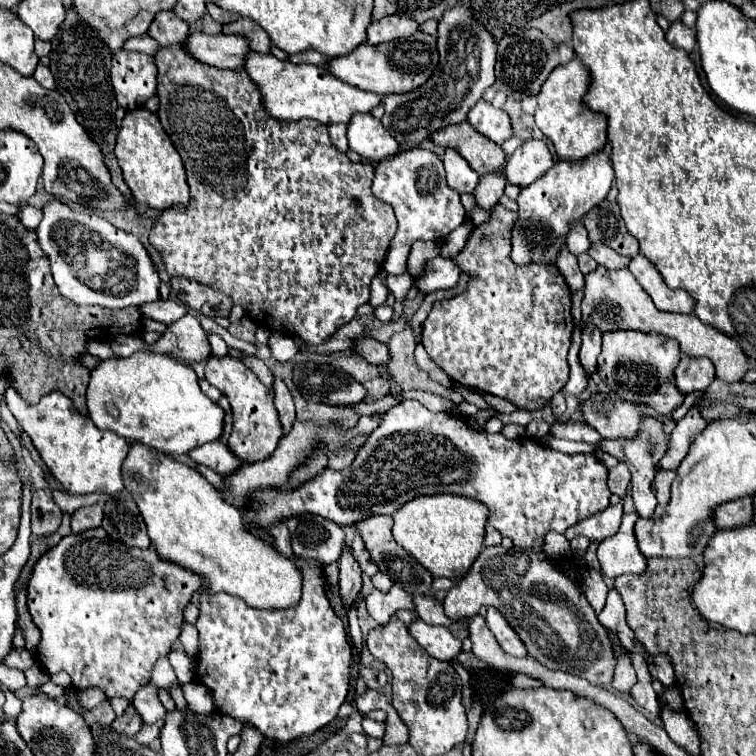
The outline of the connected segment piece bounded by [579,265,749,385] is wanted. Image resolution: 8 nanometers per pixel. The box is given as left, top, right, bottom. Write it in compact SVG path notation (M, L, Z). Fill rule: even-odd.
M597 267L593 273L585 277L585 289L583 289L583 319L579 325L579 331L585 329L585 325L593 323L601 333L607 331L645 331L645 333L659 333L669 339L675 339L681 345L681 351L689 357L709 357L715 365L717 379L723 383L741 383L747 369L749 369L749 357L745 351L741 351L741 345L735 339L729 339L725 333L717 331L715 327L709 327L697 319L697 315L681 315L681 313L667 313L659 311L655 303L649 299L645 289L633 279L633 273L629 269L621 271L607 271L605 267Z

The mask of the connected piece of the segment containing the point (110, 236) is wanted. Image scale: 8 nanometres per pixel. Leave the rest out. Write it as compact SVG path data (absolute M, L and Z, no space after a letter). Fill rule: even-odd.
M51 197L47 201L47 205L43 207L43 219L37 225L35 233L37 233L39 247L45 251L47 259L51 263L51 275L53 275L61 295L71 299L73 303L99 305L99 307L107 307L107 309L123 309L129 305L141 307L143 303L159 299L159 275L151 263L147 249L141 245L141 241L135 235L113 227L107 219L103 219L99 215L77 213L63 199Z

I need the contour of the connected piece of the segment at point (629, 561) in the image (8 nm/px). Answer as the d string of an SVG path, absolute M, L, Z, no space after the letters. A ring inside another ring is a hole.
M625 513L619 533L605 539L597 549L601 571L611 579L623 573L643 573L647 567L647 559L637 549L633 535L633 525L637 519L637 513Z

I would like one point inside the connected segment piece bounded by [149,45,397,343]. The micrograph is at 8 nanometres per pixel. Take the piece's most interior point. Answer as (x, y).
(296, 254)

